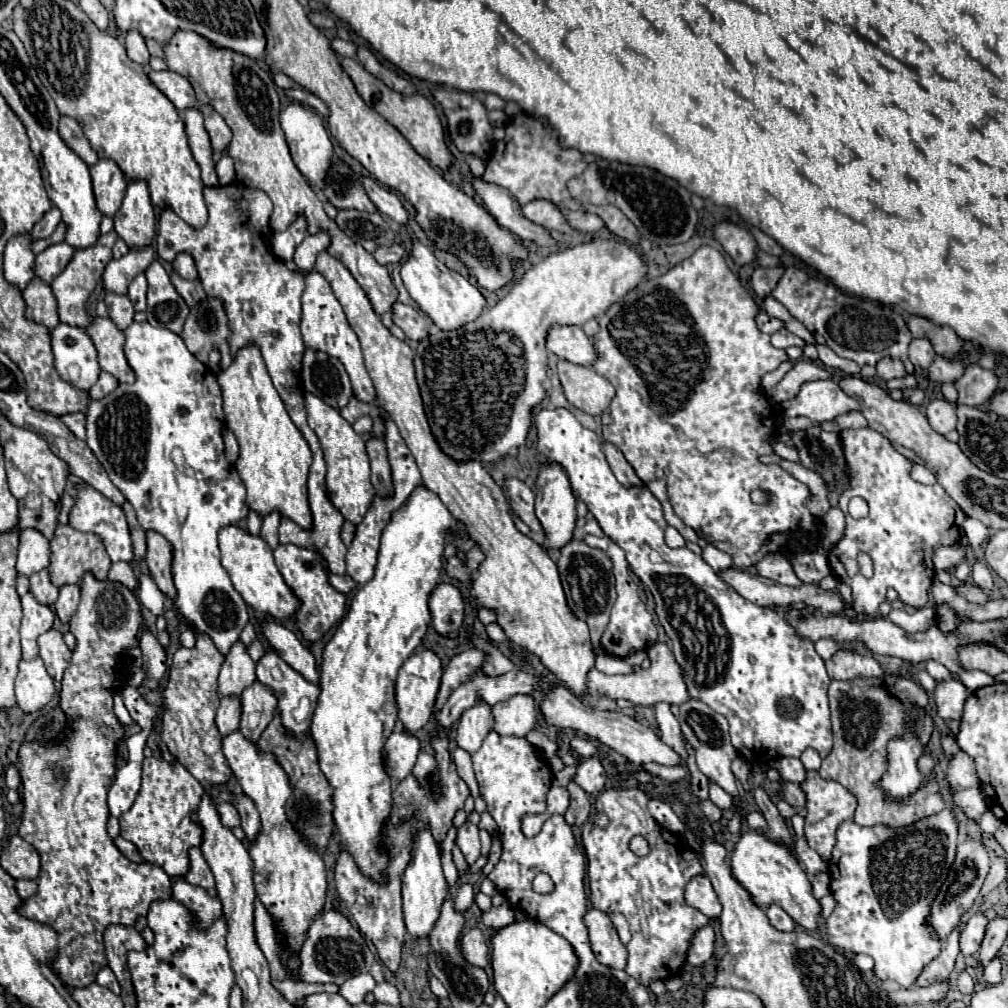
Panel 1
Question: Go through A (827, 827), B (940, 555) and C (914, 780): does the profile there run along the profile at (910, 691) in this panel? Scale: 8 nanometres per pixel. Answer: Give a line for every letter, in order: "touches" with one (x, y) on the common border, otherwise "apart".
A: touches (844, 786)
B: apart
C: touches (916, 765)

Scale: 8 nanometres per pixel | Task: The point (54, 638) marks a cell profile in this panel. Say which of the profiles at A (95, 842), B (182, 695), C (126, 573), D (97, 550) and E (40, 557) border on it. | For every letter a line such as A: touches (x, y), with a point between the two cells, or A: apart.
A: touches (66, 667)
B: apart
C: apart
D: apart
E: apart

